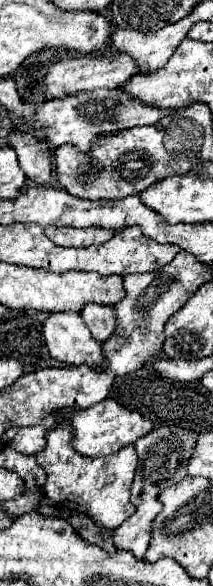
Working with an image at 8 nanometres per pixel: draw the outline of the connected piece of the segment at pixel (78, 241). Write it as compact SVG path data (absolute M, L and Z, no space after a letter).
M51 226L45 230L45 234L57 244L57 246L73 246L73 248L85 248L93 244L103 244L113 238L113 230L105 228L63 228L63 226Z

